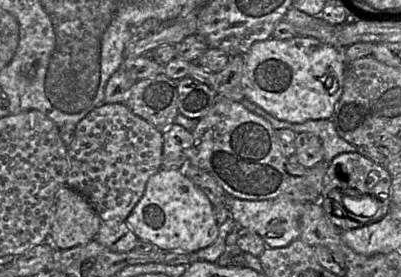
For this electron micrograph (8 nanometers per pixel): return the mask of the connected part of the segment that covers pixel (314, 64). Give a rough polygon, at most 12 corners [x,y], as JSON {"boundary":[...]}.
{"boundary":[[255,42],[244,97],[280,121],[331,120],[342,50]]}

